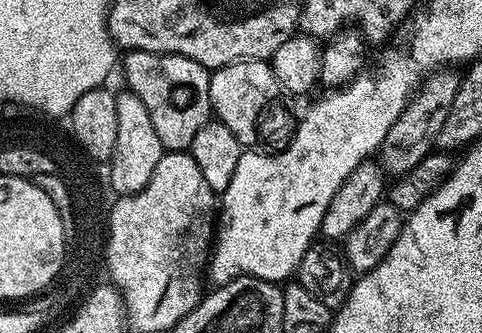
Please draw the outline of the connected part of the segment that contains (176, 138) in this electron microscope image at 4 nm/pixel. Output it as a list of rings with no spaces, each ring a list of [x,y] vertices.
[[[146,50],[125,51],[122,66],[123,62],[127,87],[138,94],[142,102],[146,102],[146,110],[150,110],[150,122],[154,122],[154,130],[158,138],[162,138],[162,146],[169,152],[191,149],[194,134],[198,134],[198,130],[202,130],[202,126],[214,116],[210,102],[209,69],[182,54]]]

